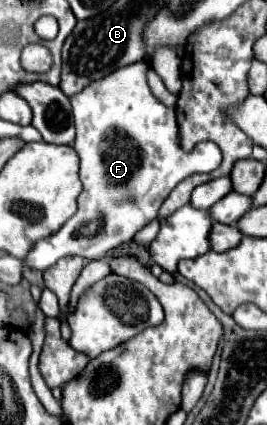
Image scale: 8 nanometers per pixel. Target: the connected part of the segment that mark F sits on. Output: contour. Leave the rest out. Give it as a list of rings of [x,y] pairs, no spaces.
[[[139,61],[139,63],[133,63],[133,65],[121,67],[119,71],[113,71],[111,75],[107,75],[107,77],[95,81],[95,83],[89,83],[81,93],[77,93],[77,95],[71,97],[73,115],[75,115],[75,129],[77,129],[73,149],[77,151],[77,155],[79,155],[79,159],[81,159],[81,183],[83,183],[83,191],[81,191],[81,195],[79,195],[79,199],[77,199],[79,209],[77,209],[77,213],[75,213],[55,235],[47,237],[47,239],[41,239],[39,243],[35,243],[35,247],[31,247],[31,251],[29,251],[27,257],[23,259],[27,267],[31,267],[31,269],[35,269],[35,271],[45,271],[45,269],[49,269],[51,265],[55,265],[59,259],[69,257],[69,255],[79,255],[79,257],[83,257],[83,259],[87,259],[87,261],[89,261],[89,259],[101,259],[107,251],[111,251],[111,249],[131,240],[137,231],[141,231],[141,227],[145,227],[147,223],[151,223],[151,219],[157,219],[161,203],[167,199],[167,195],[171,193],[171,189],[173,189],[179,181],[183,181],[183,179],[185,179],[187,175],[191,175],[191,173],[207,173],[207,171],[213,171],[213,169],[221,163],[221,151],[219,151],[213,143],[201,143],[201,145],[197,145],[191,153],[185,153],[185,151],[177,145],[175,109],[167,109],[161,101],[155,99],[155,95],[151,93],[149,85],[147,85],[147,77],[145,77],[147,69],[149,69],[149,63],[147,63],[147,61]]]

